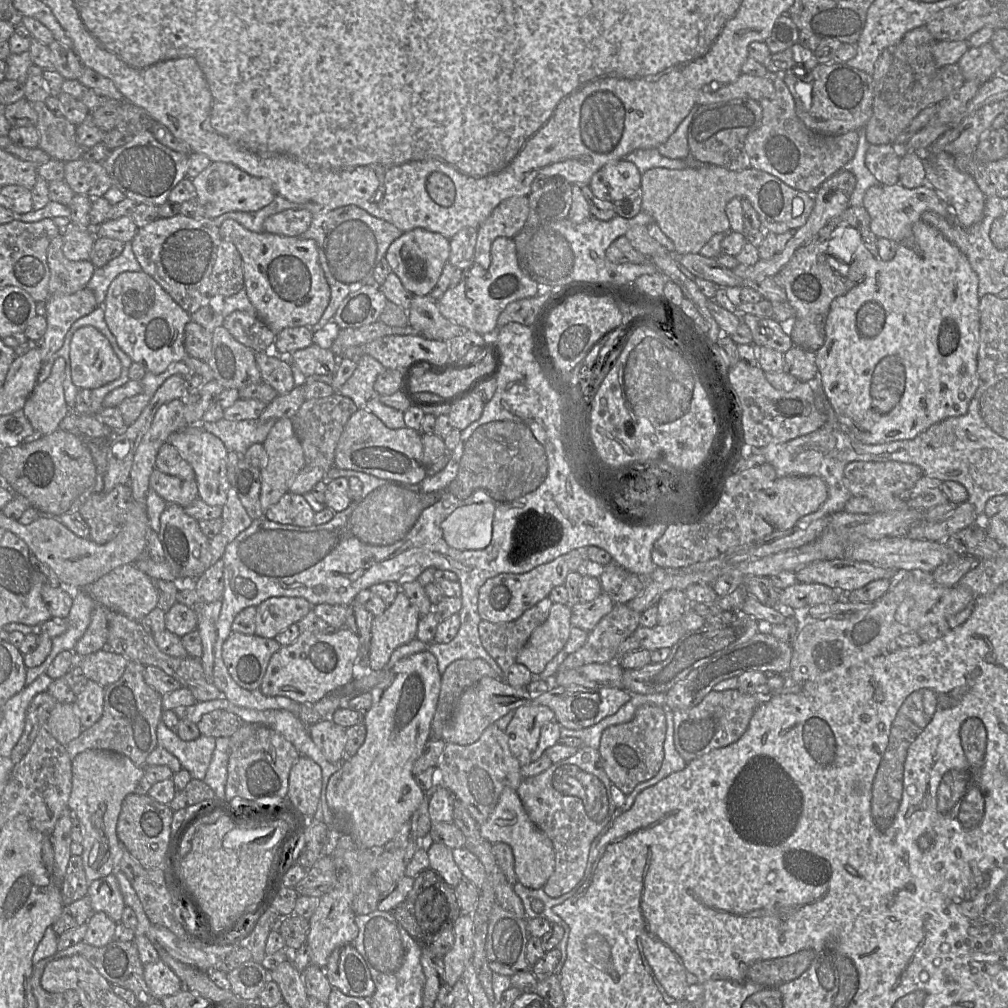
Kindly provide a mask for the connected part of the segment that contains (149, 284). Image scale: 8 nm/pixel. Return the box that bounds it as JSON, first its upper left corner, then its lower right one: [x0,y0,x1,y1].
[103,271,214,381]

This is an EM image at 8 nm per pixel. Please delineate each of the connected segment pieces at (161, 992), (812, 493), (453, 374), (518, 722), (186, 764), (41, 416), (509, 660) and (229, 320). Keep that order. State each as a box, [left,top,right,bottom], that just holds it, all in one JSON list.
[[143,959,182,1001],[754,476,827,530],[411,355,493,398],[505,706,555,766],[156,720,216,780],[22,358,69,435],[479,597,553,671],[223,311,276,353]]

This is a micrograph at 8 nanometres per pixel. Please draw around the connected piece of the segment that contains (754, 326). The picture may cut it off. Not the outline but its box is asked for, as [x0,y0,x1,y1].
[741,314,794,354]

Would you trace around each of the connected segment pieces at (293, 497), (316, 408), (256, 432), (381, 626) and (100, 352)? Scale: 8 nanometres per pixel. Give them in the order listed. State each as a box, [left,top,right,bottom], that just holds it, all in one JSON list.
[[266,492,315,526],[292,392,357,470],[201,418,276,456],[368,590,420,669],[70,326,122,389]]

